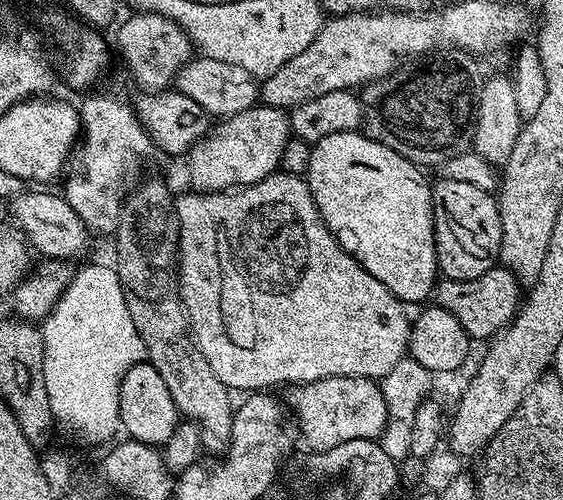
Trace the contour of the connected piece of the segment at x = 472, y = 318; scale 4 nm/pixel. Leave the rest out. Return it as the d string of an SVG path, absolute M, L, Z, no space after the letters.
M507 268L488 269L479 279L441 279L433 287L432 300L443 311L451 311L459 319L459 327L467 331L474 342L498 336L509 328L523 300L523 286L517 276Z

